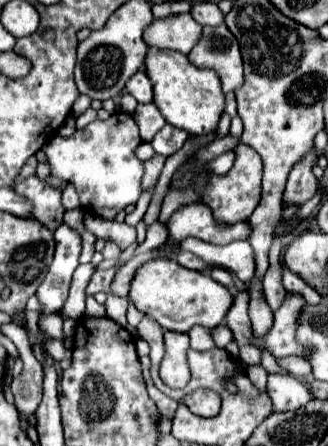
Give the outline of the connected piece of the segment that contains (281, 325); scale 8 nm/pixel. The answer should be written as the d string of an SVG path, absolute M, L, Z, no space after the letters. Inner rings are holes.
M287 295L279 311L275 311L275 325L269 335L265 335L265 339L253 339L253 343L257 347L267 347L275 357L301 357L305 349L295 341L301 305L305 305L301 295Z

